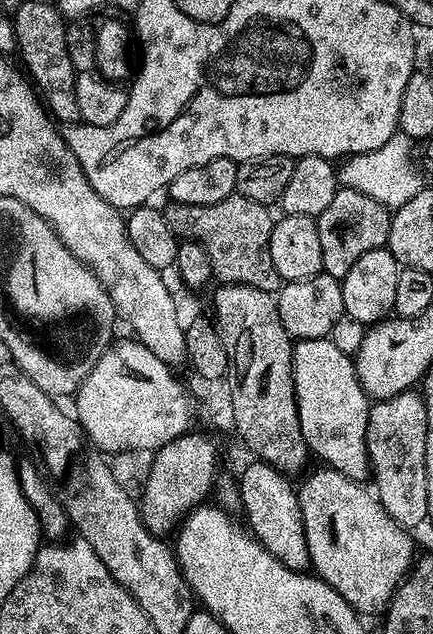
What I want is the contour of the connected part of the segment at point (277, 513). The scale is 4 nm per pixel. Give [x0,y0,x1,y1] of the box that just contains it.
[237,460,311,571]

